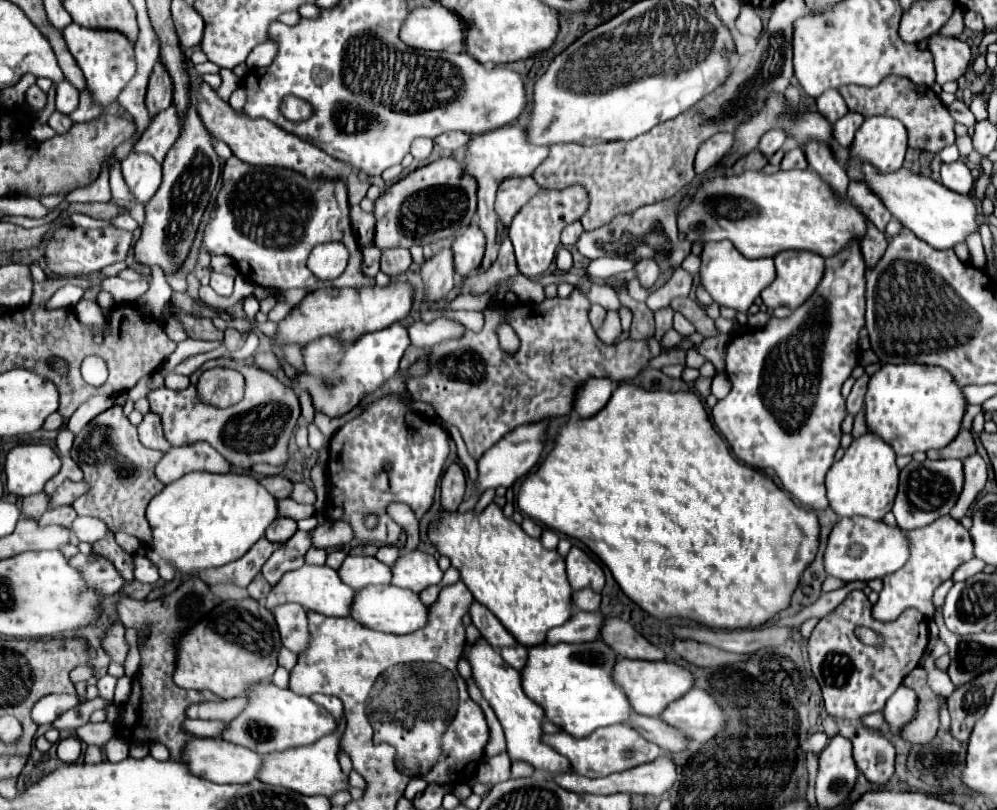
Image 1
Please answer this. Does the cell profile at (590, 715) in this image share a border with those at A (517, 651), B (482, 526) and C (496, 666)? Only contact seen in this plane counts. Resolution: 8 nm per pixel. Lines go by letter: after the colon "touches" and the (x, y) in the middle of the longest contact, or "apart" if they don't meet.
A: touches (526, 660)
B: touches (536, 644)
C: touches (530, 697)

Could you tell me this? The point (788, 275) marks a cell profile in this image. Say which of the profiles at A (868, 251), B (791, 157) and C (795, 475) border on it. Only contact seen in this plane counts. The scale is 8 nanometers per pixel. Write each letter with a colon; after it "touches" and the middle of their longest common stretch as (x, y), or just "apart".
A: apart
B: apart
C: touches (815, 289)

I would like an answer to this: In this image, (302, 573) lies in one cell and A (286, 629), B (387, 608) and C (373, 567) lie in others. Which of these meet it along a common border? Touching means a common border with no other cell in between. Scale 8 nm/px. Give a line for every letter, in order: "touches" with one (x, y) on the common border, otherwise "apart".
A: touches (292, 602)
B: touches (352, 603)
C: touches (344, 581)

